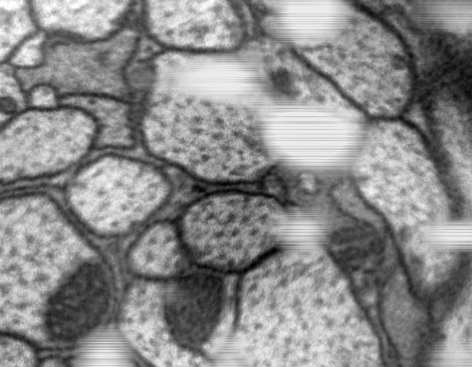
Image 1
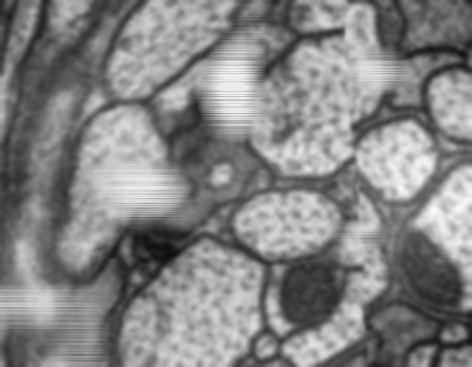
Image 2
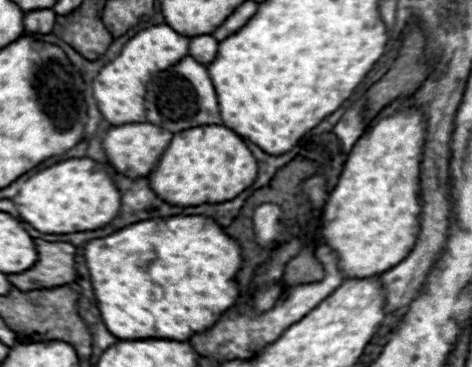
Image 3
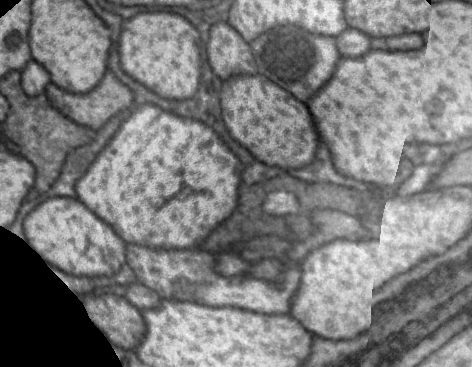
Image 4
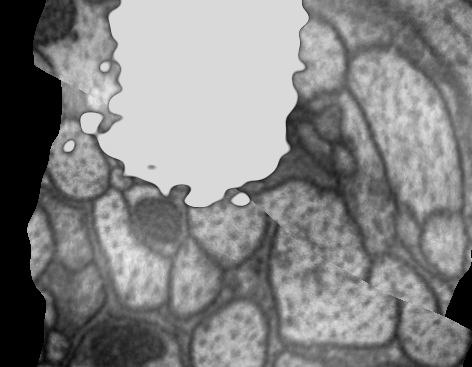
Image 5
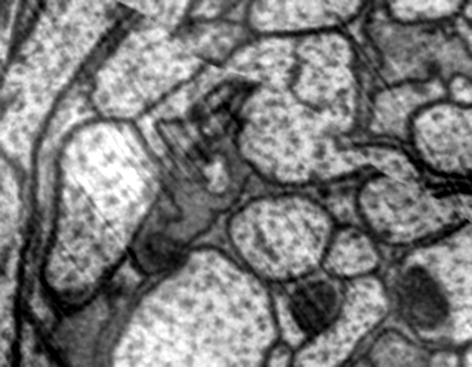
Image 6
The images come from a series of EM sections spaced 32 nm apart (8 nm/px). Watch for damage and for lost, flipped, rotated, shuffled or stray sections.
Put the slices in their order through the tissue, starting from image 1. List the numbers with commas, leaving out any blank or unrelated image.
1, 2, 4, 5, 3, 6

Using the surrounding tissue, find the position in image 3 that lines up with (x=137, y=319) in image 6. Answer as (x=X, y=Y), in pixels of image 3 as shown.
(x=348, y=86)

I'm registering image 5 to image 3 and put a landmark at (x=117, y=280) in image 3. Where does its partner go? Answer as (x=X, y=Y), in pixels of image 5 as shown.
(x=331, y=318)

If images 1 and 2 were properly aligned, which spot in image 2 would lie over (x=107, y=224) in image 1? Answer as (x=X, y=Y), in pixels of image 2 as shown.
(x=401, y=192)

